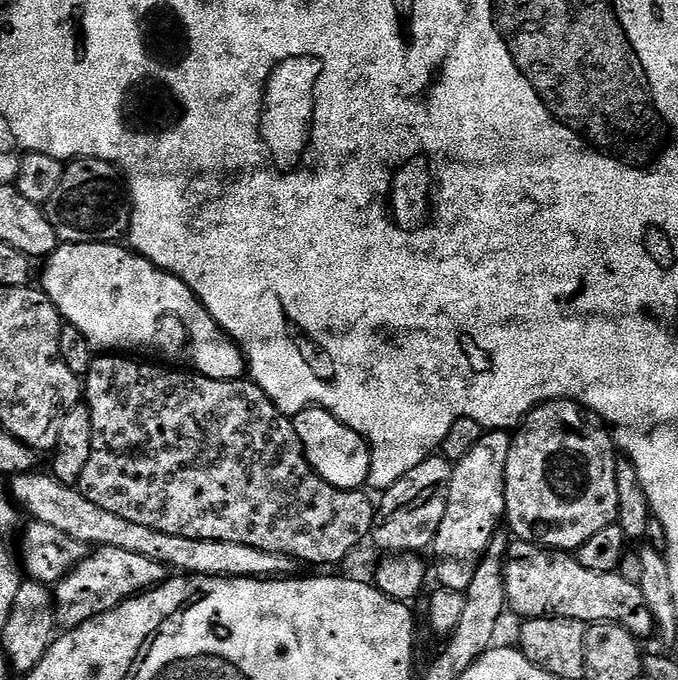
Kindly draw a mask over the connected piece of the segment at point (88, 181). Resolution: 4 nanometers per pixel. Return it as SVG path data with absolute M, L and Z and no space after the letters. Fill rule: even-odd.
M76 158L65 167L62 182L58 182L58 190L48 199L46 211L50 222L58 230L64 232L65 237L76 242L116 242L128 231L128 223L132 217L132 198L127 183L115 164L107 160L91 158Z

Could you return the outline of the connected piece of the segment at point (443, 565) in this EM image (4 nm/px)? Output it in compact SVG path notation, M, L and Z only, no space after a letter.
M504 430L485 431L478 443L470 449L466 458L455 461L452 477L448 483L446 514L438 526L431 551L436 551L434 580L441 588L464 592L478 570L478 562L488 549L490 538L501 527L504 514L504 479L506 458L510 454L512 436Z

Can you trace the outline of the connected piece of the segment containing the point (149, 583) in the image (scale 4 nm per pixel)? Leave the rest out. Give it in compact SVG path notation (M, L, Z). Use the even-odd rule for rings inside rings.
M114 546L97 547L89 551L82 562L78 562L73 572L67 572L54 585L57 625L64 630L82 626L82 622L114 610L122 601L131 600L133 596L164 583L169 576L165 564L154 562L154 558L146 558L146 554L133 554L131 550L118 550Z

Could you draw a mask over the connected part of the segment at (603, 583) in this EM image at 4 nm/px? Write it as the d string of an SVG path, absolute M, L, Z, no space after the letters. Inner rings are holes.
M516 540L508 546L508 557L504 560L504 581L508 608L516 611L524 620L557 616L581 620L585 626L608 620L630 630L637 638L645 638L656 632L654 614L650 614L646 598L642 598L639 584L626 582L619 571L586 570L586 566L576 561L575 555Z

